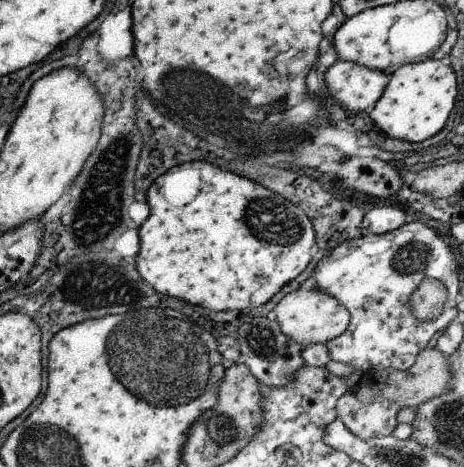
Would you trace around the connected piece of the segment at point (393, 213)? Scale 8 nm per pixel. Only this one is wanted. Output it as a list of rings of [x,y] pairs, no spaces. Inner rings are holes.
[[[371,206],[363,216],[363,228],[367,230],[367,234],[375,236],[389,234],[409,222],[409,216],[411,214],[407,210],[399,210],[397,206]]]

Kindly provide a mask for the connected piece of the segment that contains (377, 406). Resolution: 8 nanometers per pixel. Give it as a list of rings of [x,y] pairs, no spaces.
[[[351,392],[337,400],[337,418],[345,424],[345,428],[361,440],[369,438],[387,438],[393,428],[399,424],[397,414],[401,410],[395,402],[375,402],[365,406]]]

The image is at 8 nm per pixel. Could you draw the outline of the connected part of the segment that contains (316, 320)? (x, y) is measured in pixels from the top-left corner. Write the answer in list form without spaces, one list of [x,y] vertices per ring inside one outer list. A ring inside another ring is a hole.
[[[311,288],[307,292],[291,292],[287,294],[271,312],[271,318],[279,324],[279,330],[289,338],[293,340],[295,344],[303,348],[307,346],[321,346],[321,344],[327,344],[331,342],[333,338],[339,338],[341,334],[345,334],[345,330],[349,328],[349,310],[337,302],[337,298],[333,296],[327,296],[323,294],[321,290],[317,288]]]

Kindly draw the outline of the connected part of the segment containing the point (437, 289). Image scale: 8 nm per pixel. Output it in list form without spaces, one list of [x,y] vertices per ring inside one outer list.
[[[423,278],[415,288],[415,292],[409,296],[407,304],[411,312],[417,312],[415,314],[417,324],[423,324],[439,318],[439,314],[443,312],[445,300],[447,300],[447,288],[439,280]]]

